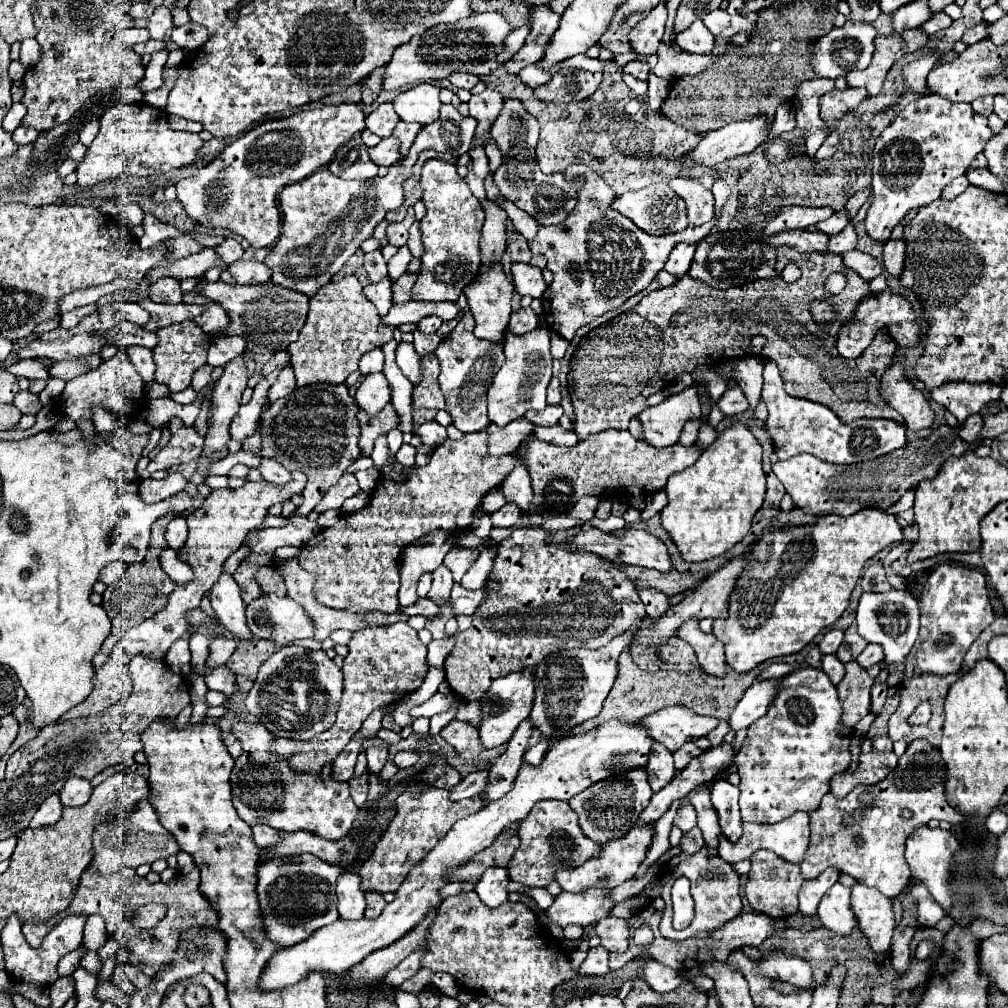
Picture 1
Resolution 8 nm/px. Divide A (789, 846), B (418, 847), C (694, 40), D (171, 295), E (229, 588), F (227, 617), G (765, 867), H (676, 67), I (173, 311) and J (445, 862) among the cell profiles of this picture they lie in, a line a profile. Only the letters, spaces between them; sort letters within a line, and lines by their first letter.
A
B
C
D
E F
G
H
I
J

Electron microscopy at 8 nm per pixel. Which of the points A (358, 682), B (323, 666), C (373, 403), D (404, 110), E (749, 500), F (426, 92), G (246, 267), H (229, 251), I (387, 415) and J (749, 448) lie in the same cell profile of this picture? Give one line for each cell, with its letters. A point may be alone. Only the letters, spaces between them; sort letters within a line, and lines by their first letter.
A
B
C
D F
E J
G
H
I

